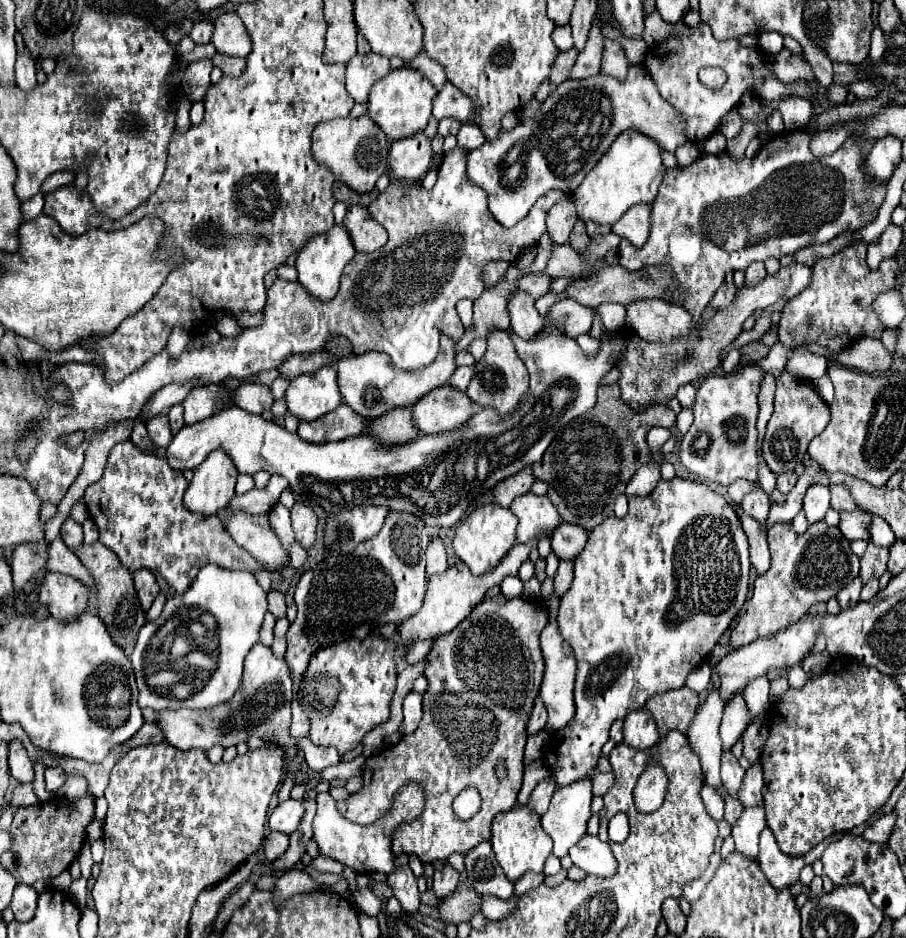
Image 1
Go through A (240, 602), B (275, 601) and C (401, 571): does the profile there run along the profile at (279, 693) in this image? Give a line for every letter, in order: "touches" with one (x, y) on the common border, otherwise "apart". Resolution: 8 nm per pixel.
A: touches (218, 704)
B: apart
C: touches (289, 673)

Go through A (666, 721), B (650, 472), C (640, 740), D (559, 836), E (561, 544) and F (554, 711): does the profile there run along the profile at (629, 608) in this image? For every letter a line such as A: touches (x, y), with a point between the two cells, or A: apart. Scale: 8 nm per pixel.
A: touches (661, 693)
B: touches (648, 494)
C: touches (632, 710)
D: touches (575, 781)
E: touches (584, 546)
F: touches (571, 650)

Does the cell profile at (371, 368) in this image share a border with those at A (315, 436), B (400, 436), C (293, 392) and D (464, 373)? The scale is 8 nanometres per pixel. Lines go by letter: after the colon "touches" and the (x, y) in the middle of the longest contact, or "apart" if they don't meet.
A: touches (356, 411)
B: touches (391, 411)
C: touches (338, 387)
D: touches (451, 375)

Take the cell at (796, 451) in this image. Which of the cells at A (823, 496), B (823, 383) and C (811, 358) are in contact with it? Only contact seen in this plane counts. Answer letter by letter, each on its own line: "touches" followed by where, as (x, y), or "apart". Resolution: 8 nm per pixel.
A: apart
B: touches (816, 391)
C: touches (793, 375)

